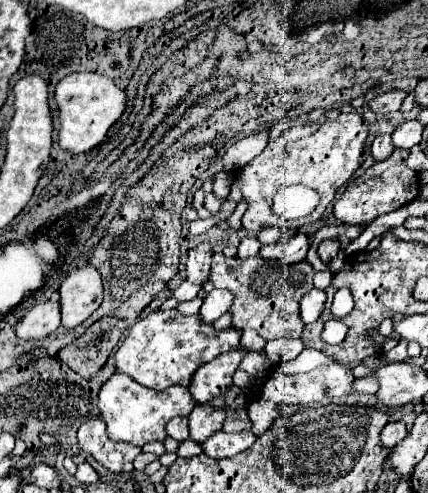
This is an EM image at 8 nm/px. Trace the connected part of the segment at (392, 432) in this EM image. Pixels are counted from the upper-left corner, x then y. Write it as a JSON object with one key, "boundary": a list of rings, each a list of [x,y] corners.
{"boundary":[[[398,420],[398,422],[388,422],[382,432],[380,432],[380,440],[382,440],[382,446],[384,448],[392,448],[396,446],[400,440],[404,440],[408,434],[408,428],[406,428],[406,422],[404,420]]]}

